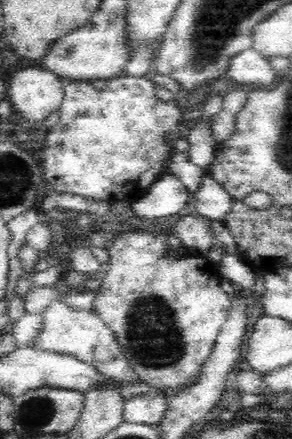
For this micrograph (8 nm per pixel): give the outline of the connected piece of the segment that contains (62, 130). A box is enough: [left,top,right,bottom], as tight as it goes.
[40,75,181,203]

